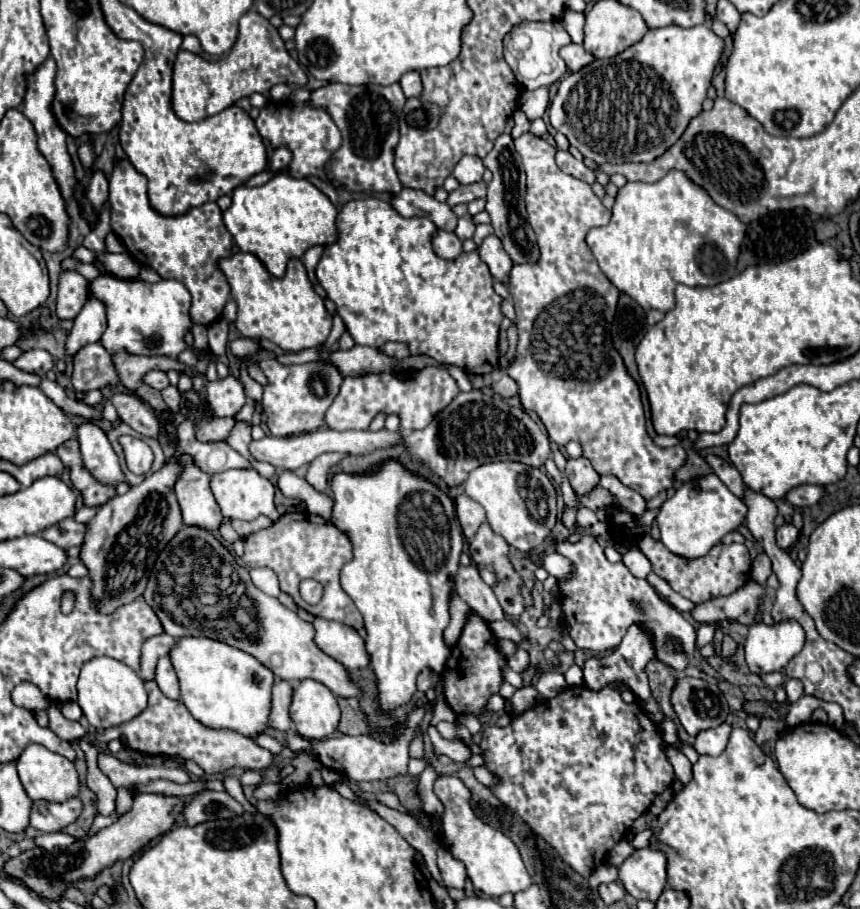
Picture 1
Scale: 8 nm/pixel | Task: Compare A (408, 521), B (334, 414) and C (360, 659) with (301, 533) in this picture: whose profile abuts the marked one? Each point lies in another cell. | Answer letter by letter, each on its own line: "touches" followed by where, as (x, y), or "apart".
A: touches (341, 570)
B: apart
C: touches (337, 621)

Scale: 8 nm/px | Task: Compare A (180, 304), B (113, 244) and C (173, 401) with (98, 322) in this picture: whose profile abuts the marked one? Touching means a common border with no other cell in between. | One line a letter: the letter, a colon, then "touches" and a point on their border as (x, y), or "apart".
A: touches (105, 314)
B: apart
C: apart

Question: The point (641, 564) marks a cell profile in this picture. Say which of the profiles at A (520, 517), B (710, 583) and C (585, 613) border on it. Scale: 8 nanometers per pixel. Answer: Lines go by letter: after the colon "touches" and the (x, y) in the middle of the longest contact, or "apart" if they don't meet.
A: apart
B: touches (645, 557)
C: touches (631, 572)

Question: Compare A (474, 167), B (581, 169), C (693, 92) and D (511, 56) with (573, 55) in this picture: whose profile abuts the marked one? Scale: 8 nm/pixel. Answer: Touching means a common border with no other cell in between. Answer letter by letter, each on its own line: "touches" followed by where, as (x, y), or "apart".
A: apart
B: apart
C: touches (583, 66)
D: touches (563, 59)

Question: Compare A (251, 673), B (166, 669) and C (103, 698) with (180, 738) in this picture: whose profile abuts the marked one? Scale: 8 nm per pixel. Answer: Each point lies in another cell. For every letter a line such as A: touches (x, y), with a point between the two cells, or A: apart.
A: touches (212, 727)
B: touches (163, 692)
C: touches (143, 710)

